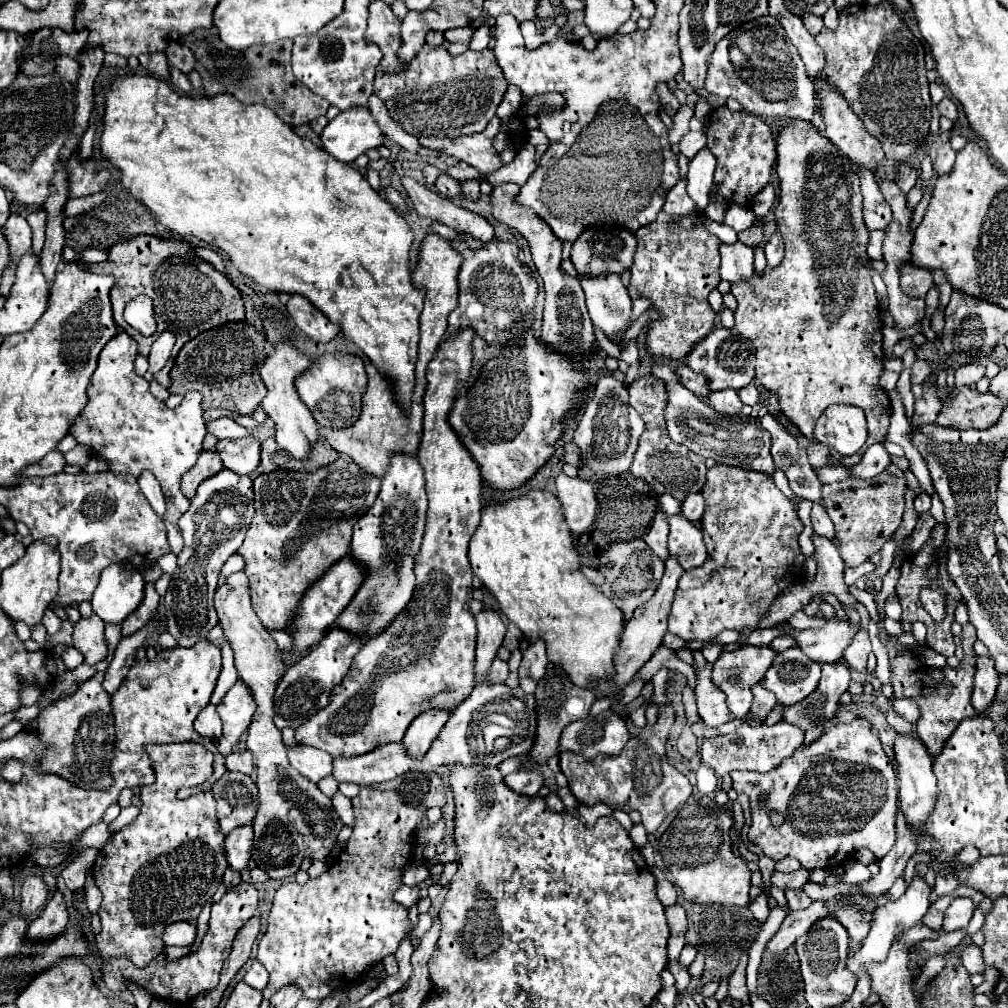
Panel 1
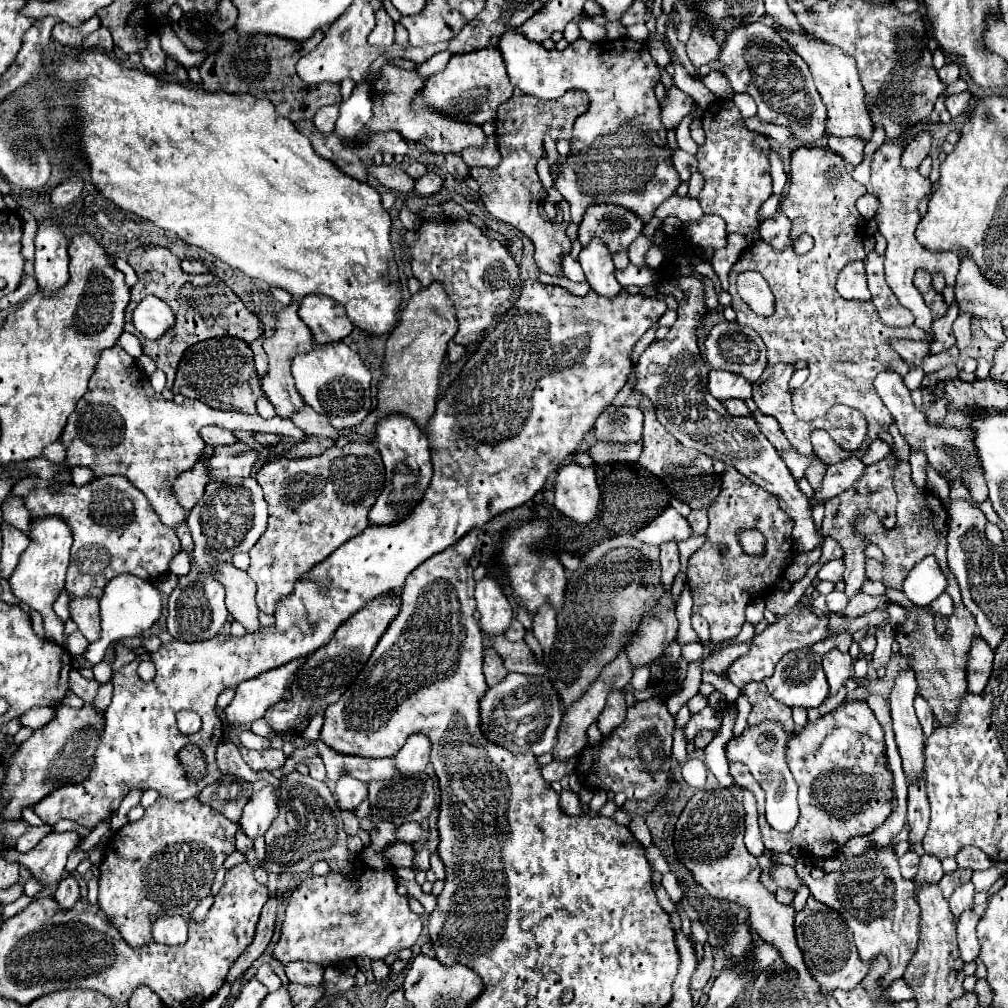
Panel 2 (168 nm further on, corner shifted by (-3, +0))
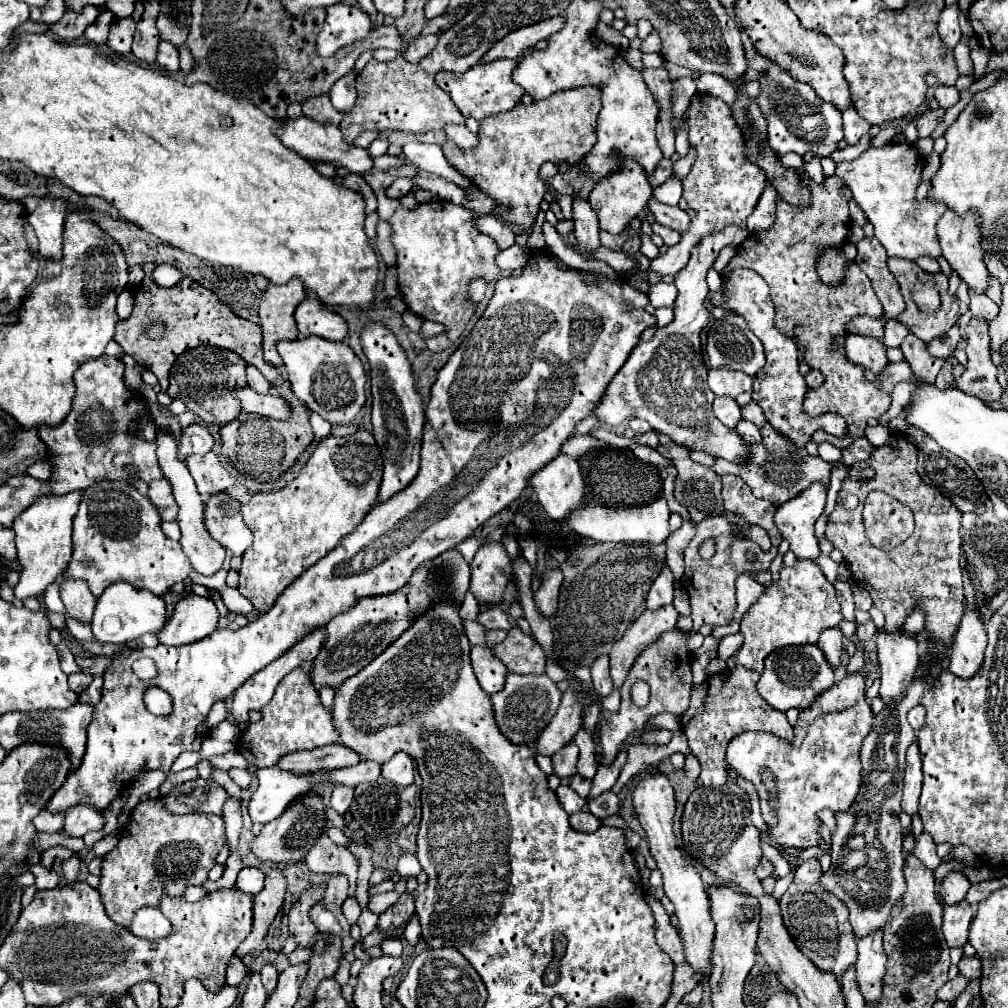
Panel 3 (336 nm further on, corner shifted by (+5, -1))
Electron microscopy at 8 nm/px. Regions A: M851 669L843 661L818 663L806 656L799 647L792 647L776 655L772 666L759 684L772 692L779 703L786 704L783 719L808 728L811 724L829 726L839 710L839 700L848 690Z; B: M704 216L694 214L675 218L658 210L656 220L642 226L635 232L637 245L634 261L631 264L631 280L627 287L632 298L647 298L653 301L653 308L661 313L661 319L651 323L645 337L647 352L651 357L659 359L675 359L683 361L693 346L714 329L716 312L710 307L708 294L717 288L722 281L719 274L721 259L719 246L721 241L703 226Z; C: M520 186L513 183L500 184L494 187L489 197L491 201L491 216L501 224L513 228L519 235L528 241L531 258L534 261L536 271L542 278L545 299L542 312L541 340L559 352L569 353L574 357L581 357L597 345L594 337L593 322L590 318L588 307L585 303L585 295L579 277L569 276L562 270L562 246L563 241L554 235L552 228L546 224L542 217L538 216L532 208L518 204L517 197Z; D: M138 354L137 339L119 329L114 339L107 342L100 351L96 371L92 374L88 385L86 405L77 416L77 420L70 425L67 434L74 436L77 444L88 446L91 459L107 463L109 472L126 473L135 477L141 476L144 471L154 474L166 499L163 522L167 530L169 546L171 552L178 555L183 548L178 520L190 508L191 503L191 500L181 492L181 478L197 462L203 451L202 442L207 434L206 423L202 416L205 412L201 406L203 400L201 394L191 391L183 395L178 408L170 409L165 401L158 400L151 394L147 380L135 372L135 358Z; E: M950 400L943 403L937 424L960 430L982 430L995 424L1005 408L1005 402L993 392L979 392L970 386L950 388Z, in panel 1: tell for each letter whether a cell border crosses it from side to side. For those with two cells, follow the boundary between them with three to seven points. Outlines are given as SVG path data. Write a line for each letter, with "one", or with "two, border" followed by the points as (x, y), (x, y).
A: two, border (820, 663), (820, 677), (816, 689), (804, 699), (787, 706)
B: one
C: one
D: one
E: one

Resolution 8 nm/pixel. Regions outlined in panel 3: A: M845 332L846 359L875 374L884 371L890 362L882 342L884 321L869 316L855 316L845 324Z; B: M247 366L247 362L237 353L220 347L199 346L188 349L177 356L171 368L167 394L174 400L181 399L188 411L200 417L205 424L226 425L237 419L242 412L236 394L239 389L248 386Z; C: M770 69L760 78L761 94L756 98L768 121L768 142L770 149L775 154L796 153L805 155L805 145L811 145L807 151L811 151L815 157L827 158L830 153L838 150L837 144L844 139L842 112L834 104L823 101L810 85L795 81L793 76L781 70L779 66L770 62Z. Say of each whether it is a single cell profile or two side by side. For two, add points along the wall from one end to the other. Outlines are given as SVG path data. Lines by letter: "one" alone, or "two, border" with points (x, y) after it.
A: two, border (847, 334), (865, 334), (878, 337), (881, 340)
B: one
C: one

